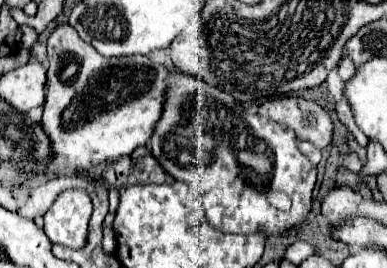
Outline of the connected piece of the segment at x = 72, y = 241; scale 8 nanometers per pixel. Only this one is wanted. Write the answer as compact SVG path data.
M56 199L44 215L44 231L52 243L80 249L86 241L90 199Z

